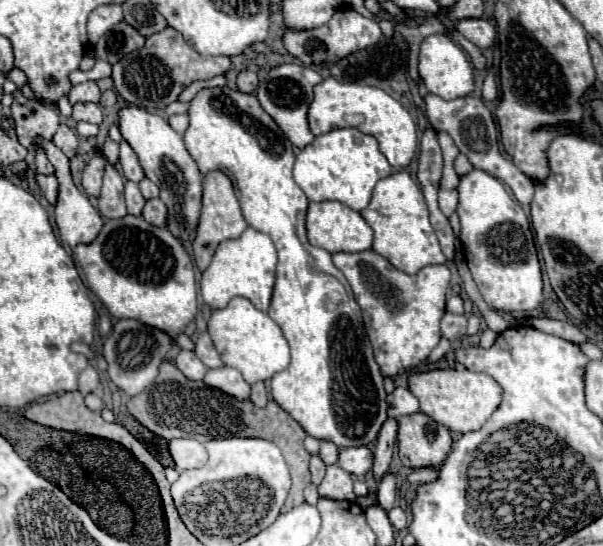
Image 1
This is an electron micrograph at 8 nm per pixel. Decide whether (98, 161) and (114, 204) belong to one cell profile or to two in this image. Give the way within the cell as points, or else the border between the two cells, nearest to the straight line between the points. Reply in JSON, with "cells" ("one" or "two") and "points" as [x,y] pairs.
{"cells":"two","points":[[94,199],[96,197],[99,197],[102,188],[103,178],[105,175],[105,168],[107,167],[108,163]]}

